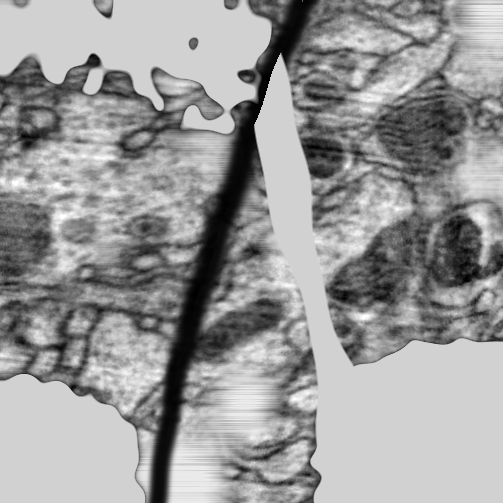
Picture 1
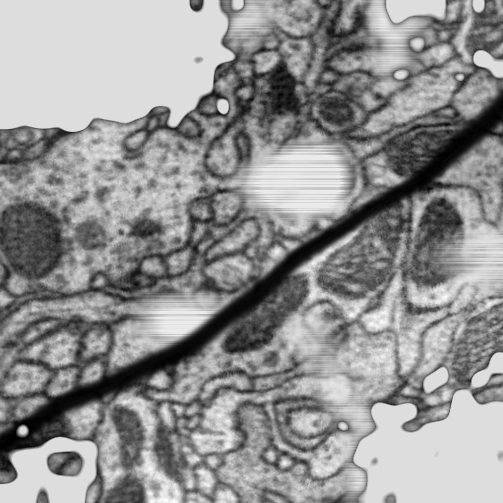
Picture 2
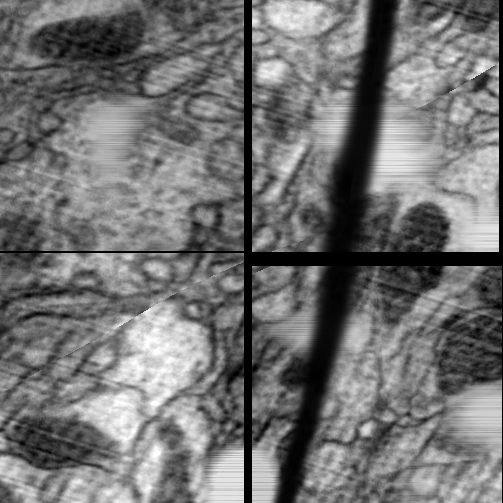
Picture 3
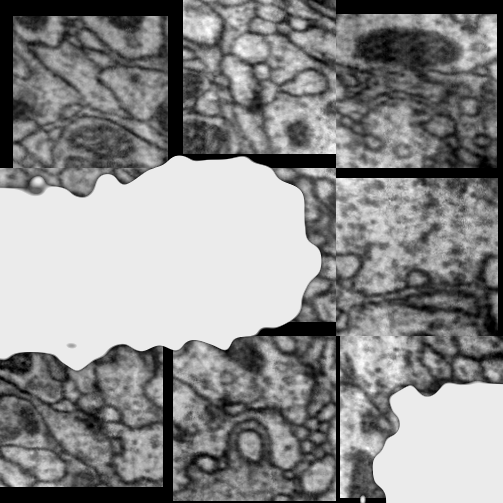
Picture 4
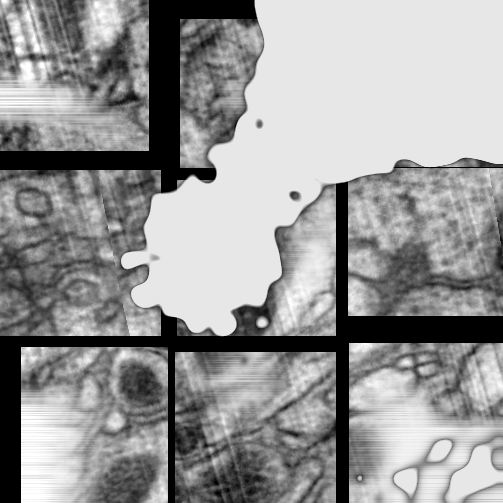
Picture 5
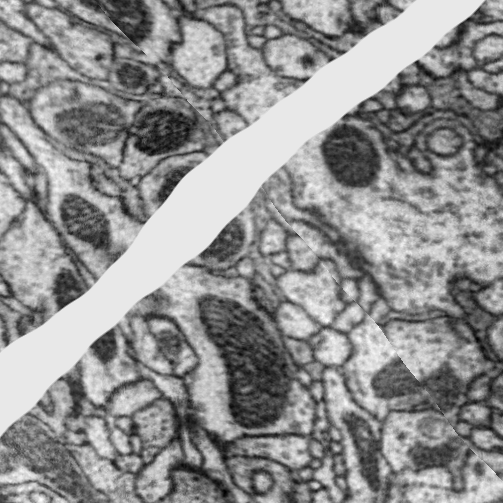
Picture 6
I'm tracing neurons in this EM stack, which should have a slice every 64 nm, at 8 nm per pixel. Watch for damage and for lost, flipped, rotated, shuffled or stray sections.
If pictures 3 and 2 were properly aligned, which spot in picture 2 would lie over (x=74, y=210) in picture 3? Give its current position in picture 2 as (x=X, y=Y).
(x=84, y=210)

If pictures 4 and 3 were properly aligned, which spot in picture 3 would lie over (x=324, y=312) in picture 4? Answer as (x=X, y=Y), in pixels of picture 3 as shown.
(x=234, y=326)

